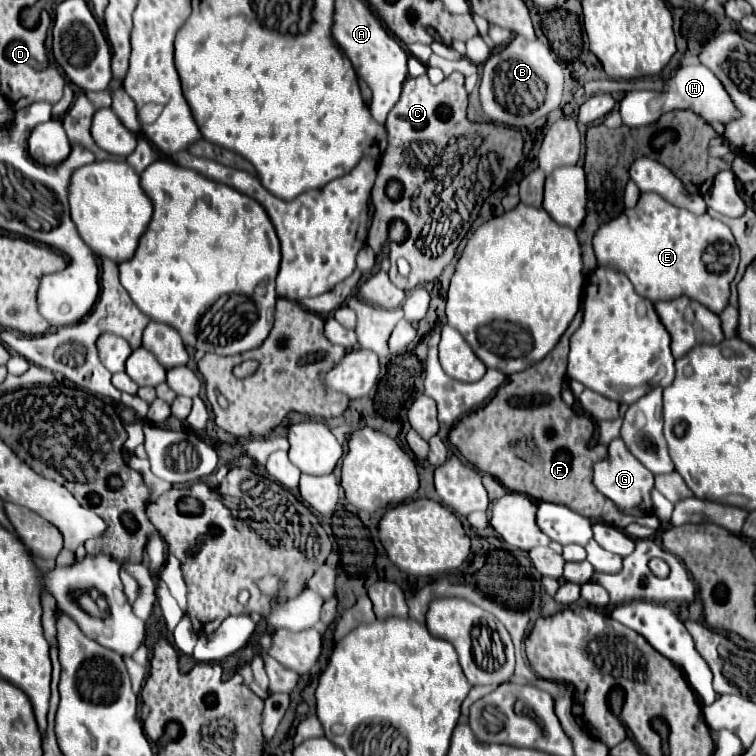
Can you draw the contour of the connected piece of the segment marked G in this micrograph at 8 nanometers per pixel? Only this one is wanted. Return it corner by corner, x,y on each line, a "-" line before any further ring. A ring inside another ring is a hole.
614,439
608,445
608,461
606,463
596,463
594,465
594,485
596,485
596,489
602,495
606,495
622,513
628,513
628,515
646,515
646,513
652,511
652,499
650,499
652,483
654,483
654,475
630,455
630,451
622,443
622,439

